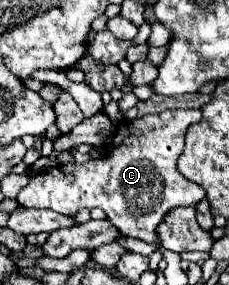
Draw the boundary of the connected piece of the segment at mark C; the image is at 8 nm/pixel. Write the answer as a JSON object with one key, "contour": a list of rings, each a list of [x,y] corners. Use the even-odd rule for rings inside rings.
{"contour":[[[168,110],[138,118],[126,124],[132,132],[124,134],[124,130],[120,130],[112,136],[108,158],[90,160],[86,164],[70,162],[40,172],[16,200],[20,206],[50,208],[64,216],[74,216],[82,208],[102,208],[122,234],[160,246],[160,240],[156,240],[156,224],[160,224],[164,214],[174,206],[192,206],[206,198],[204,188],[184,178],[176,168],[184,152],[186,130],[200,120],[202,110]]]}

